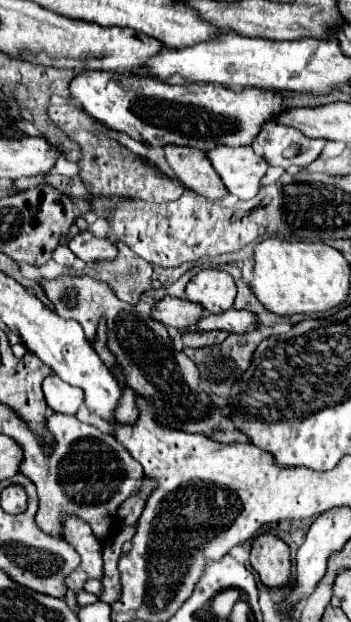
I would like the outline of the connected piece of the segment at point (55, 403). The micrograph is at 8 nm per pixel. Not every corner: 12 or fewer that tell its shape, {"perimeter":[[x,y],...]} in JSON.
{"perimeter":[[56,375],[44,379],[42,393],[52,411],[74,415],[84,391]]}

